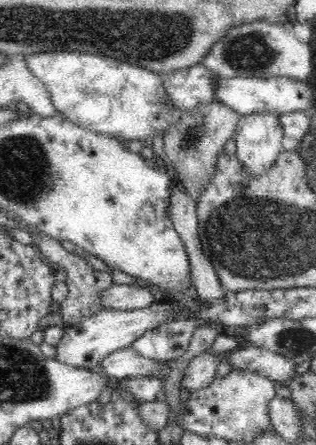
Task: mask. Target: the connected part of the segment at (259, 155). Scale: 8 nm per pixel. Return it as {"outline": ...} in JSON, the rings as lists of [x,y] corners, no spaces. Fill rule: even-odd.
{"outline":[[[262,113],[241,117],[234,140],[241,167],[255,179],[264,176],[284,150],[280,116]]]}

